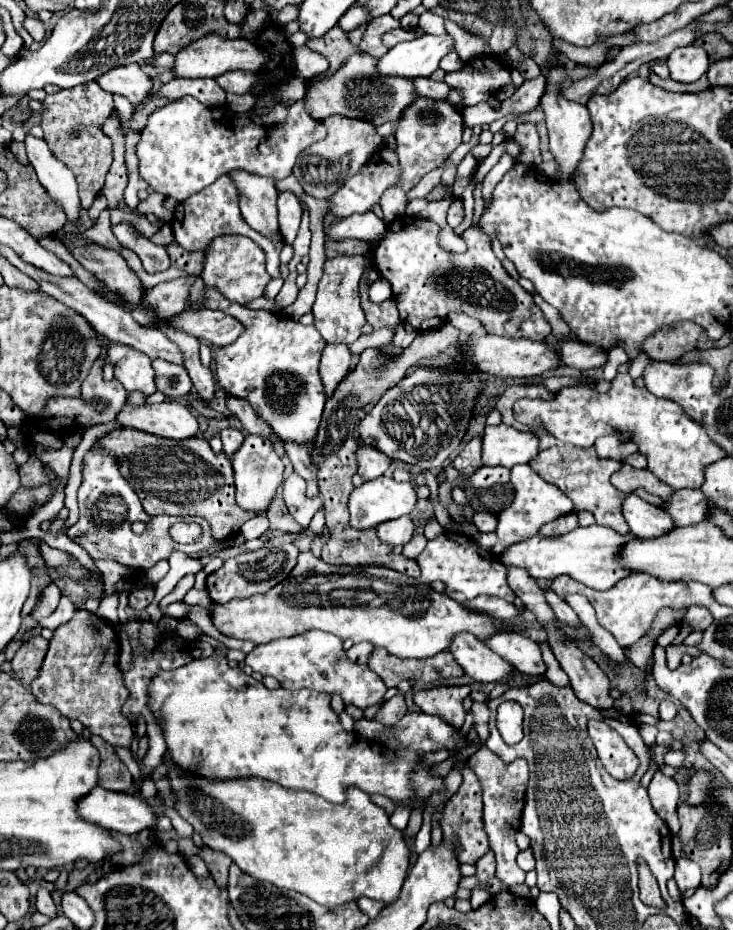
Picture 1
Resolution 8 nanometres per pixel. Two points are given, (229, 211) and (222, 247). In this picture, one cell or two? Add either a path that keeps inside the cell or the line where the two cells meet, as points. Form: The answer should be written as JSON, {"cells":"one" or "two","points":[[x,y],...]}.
{"cells":"two","points":[[205,250],[209,249],[212,241],[218,237],[226,235],[249,237],[264,251],[266,269],[273,278]]}

